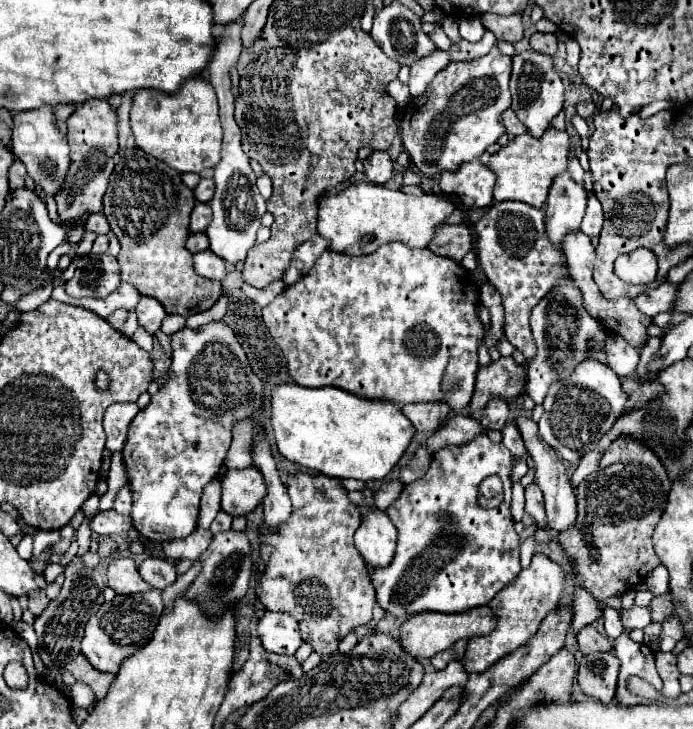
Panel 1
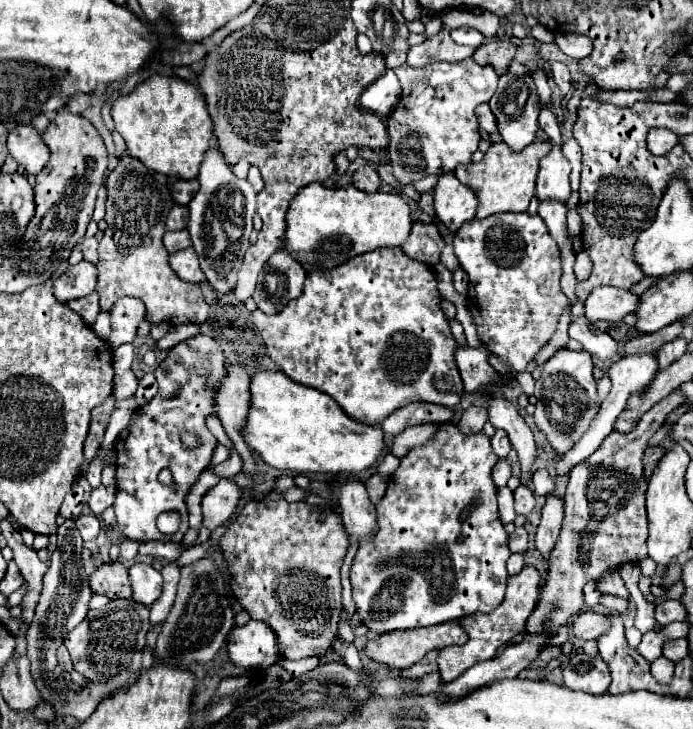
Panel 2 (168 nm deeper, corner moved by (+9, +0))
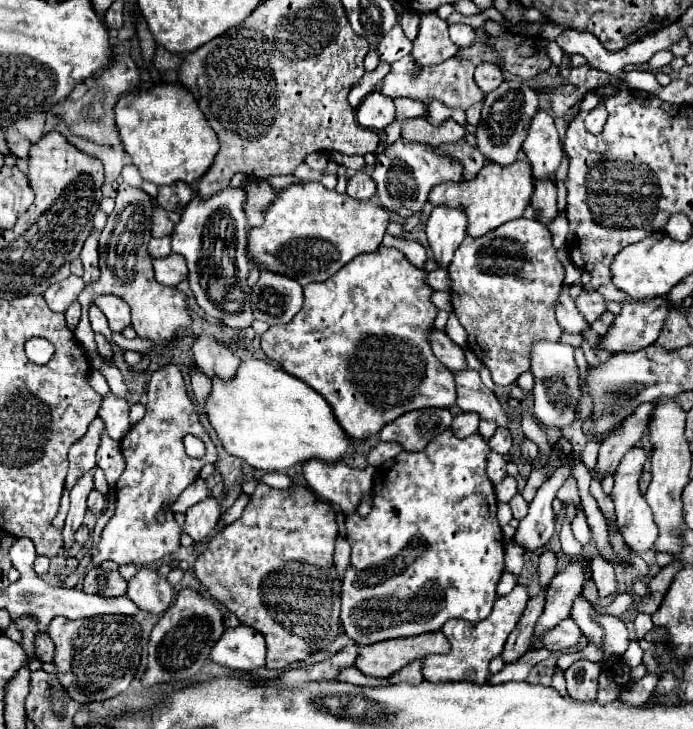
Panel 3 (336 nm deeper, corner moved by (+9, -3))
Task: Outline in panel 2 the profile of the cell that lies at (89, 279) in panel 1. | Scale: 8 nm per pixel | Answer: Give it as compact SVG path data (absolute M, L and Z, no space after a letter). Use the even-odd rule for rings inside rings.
M79 262L75 266L69 266L55 282L53 282L53 294L59 302L83 298L95 290L97 284L97 268L89 262Z

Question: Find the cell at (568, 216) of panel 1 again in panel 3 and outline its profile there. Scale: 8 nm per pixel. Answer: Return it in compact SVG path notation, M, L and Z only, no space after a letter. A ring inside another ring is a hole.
M539 109L529 125L529 135L523 143L523 151L533 167L535 179L553 179L561 161L563 161L563 145L553 123L553 117Z

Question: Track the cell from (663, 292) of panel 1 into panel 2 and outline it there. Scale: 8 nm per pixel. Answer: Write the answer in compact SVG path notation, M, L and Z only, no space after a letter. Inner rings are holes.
M595 288L589 298L585 300L585 316L589 320L607 320L607 322L619 322L627 314L633 314L637 310L639 296L631 294L629 290L619 288Z

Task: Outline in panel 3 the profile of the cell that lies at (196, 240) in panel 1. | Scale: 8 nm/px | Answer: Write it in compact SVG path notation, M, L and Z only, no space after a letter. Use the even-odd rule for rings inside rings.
M161 237L161 239L151 239L149 243L149 253L153 257L167 257L171 253L171 239Z

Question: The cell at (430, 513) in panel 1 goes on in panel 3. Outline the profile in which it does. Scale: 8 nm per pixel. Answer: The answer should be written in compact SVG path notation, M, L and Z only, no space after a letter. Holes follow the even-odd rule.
M447 429L441 435L437 435L431 443L427 443L427 447L423 451L415 451L415 453L401 451L393 461L389 461L377 469L375 485L373 485L375 499L373 499L371 513L367 517L359 517L357 513L347 515L347 541L351 545L351 565L345 573L345 581L343 581L343 589L341 589L341 601L343 601L341 623L345 627L345 633L353 641L357 641L359 645L371 645L371 643L385 641L385 639L431 633L431 631L439 631L449 619L459 617L459 619L477 623L477 621L483 621L491 613L493 603L497 599L495 589L497 589L497 583L505 569L503 569L503 533L501 533L501 527L499 527L497 515L495 515L497 513L497 497L495 497L493 483L489 481L487 471L485 471L489 453L491 453L491 447L479 433L471 435L467 439L459 439L453 435L451 429Z

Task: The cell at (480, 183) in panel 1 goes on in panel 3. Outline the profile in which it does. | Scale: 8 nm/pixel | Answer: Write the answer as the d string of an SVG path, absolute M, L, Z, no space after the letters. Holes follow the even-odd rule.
M439 205L431 211L425 231L433 249L433 259L441 267L449 267L451 255L467 235L467 213L459 207Z

